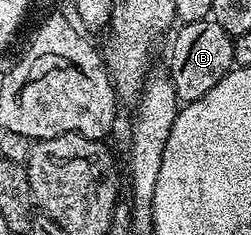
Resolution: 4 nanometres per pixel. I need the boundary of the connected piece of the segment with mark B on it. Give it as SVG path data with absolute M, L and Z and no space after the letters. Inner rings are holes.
M212 20L187 22L177 27L178 35L170 46L170 71L168 77L176 88L179 103L185 104L200 100L204 92L212 92L228 71L235 69L232 48L234 39L220 24ZM179 29L179 30L178 30Z

